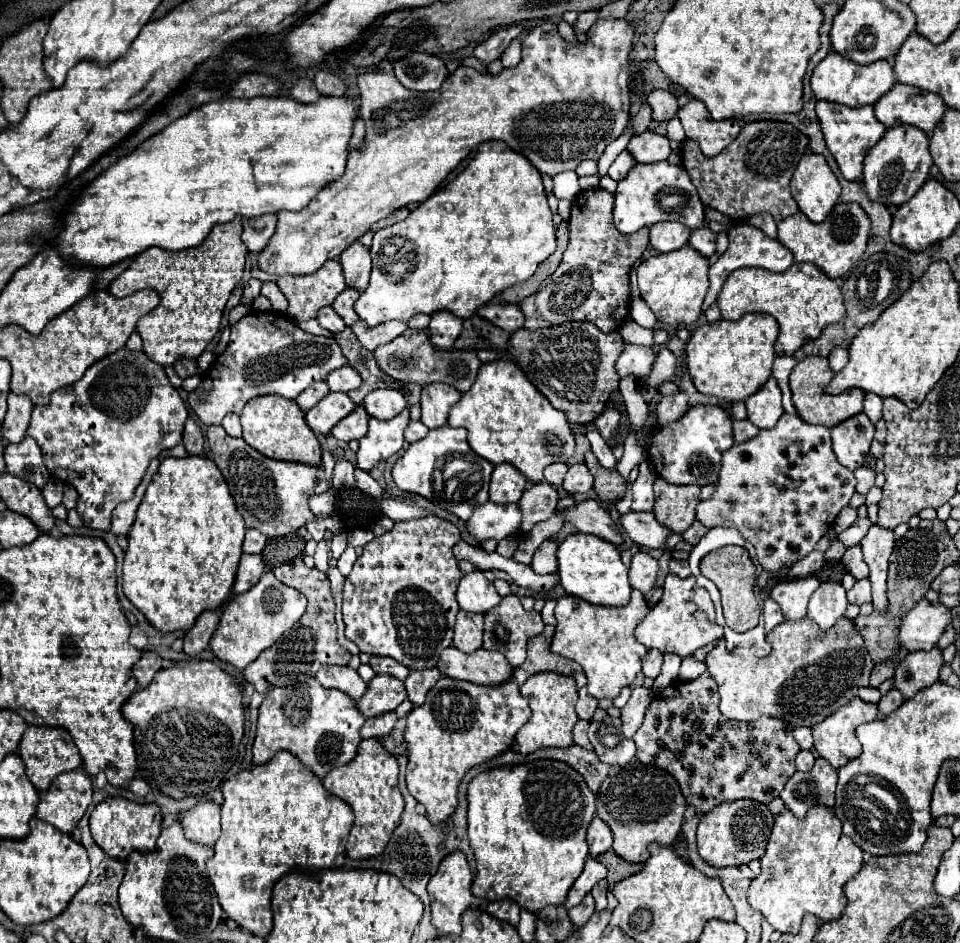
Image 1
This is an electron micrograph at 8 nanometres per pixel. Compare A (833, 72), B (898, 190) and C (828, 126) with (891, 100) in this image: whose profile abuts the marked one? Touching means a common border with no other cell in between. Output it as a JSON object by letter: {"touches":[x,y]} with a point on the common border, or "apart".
{"A":{"touches":[885,94]},"B":{"touches":[910,125]},"C":{"touches":[877,118]}}

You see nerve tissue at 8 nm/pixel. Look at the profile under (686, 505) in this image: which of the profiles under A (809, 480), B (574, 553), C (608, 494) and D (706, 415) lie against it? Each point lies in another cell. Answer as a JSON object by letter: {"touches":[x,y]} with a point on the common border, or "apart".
{"A":{"touches":[695,510]},"B":"apart","C":"apart","D":{"touches":[678,484]}}

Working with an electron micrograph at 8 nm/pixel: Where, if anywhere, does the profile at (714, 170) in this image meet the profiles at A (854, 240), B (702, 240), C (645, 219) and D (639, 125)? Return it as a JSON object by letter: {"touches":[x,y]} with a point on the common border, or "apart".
{"A":{"touches":[787,217]},"B":"apart","C":{"touches":[693,184]},"D":"apart"}

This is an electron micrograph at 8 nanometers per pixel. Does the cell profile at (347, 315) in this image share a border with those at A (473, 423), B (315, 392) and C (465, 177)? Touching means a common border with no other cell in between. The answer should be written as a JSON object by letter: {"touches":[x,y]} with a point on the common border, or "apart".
{"A":"apart","B":"apart","C":{"touches":[353,305]}}

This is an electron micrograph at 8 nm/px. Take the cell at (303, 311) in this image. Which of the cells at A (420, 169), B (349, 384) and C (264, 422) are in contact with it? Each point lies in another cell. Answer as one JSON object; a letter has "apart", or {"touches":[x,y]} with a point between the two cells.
{"A":{"touches":[308,273]},"B":"apart","C":"apart"}

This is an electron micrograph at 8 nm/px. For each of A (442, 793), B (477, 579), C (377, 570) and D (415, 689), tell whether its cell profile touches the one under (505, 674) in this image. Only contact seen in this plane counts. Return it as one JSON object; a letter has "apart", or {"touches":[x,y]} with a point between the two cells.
{"A":{"touches":[475,682]},"B":"apart","C":{"touches":[441,654]},"D":{"touches":[439,671]}}

